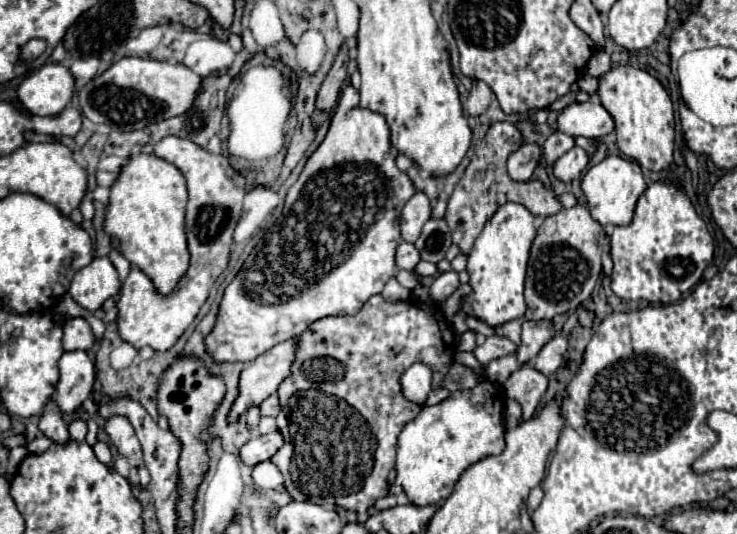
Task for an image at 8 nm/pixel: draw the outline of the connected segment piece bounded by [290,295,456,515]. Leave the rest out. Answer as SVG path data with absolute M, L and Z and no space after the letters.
M372 295L356 315L322 317L314 321L296 341L298 349L290 375L294 389L310 389L312 379L316 379L322 391L338 395L354 409L358 409L378 439L378 449L374 453L374 471L362 485L362 491L336 499L336 505L346 511L364 515L376 499L386 497L388 493L386 479L396 461L398 435L402 427L422 409L402 395L402 373L412 363L426 363L432 369L432 391L428 393L426 405L440 403L446 399L446 395L450 395L450 391L440 383L454 363L456 339L444 315L434 309L436 307L430 303L418 299L386 301L382 295Z

